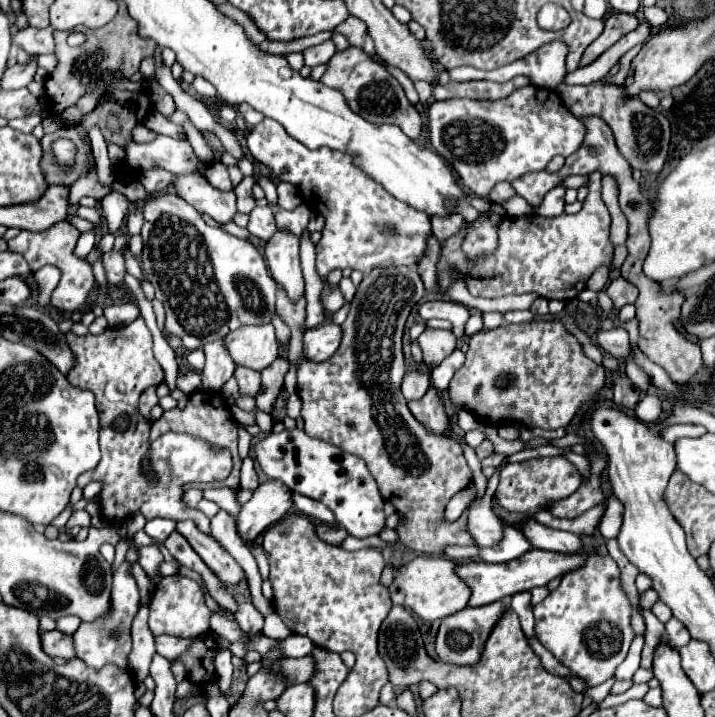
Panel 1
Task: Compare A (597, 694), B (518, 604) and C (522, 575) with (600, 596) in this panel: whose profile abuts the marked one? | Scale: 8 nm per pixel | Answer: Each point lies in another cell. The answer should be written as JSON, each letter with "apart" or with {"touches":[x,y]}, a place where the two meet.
{"A":{"touches":[600,683]},"B":{"touches":[534,621]},"C":{"touches":[580,567]}}

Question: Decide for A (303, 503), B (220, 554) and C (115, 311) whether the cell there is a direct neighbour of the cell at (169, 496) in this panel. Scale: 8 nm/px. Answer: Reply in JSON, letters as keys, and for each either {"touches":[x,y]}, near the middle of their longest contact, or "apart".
{"A":"apart","B":{"touches":[195,525]},"C":{"touches":[125,324]}}

